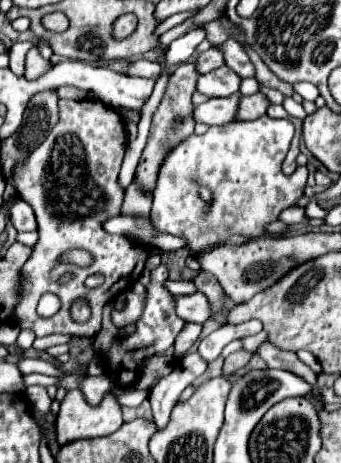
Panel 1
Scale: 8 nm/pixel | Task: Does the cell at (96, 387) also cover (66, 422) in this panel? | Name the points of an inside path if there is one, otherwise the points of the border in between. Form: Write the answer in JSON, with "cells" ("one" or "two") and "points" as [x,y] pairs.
{"cells":"two","points":[[78,389],[84,394],[87,403],[93,407],[101,403],[105,393],[112,391]]}

